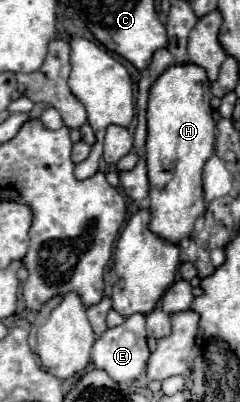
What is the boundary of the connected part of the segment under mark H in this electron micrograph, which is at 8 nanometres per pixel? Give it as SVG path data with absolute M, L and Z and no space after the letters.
M171 64L151 86L147 106L147 174L149 174L149 198L151 198L151 230L165 240L181 242L193 234L193 224L199 214L205 212L201 172L205 162L213 154L215 144L215 120L209 106L209 78L205 68L189 64Z

